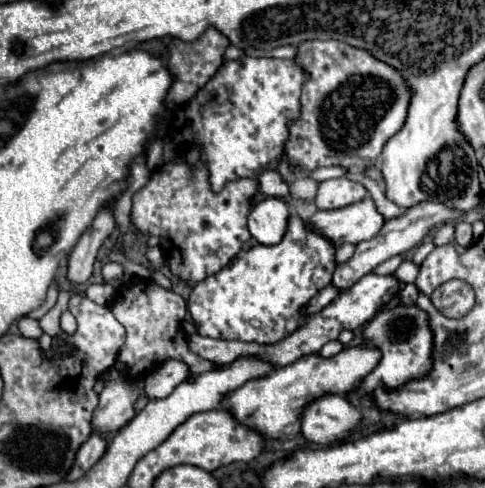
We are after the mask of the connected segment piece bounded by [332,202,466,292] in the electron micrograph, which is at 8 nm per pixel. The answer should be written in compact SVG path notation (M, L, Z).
M418 202L418 206L412 206L410 210L406 210L402 216L386 220L382 230L370 238L368 242L360 242L356 246L354 256L348 262L342 262L336 266L334 276L332 276L332 286L338 288L338 292L346 292L350 286L354 286L354 282L358 282L364 274L372 272L376 266L380 266L382 262L386 262L388 258L396 256L396 254L404 254L412 248L416 248L418 244L422 244L422 240L428 236L428 232L438 226L444 224L448 220L456 220L460 216L464 216L466 212L462 210L454 210L452 206L442 206L442 202Z

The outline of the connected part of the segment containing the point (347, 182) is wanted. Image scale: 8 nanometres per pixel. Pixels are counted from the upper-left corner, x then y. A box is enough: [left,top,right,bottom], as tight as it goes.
[314,176,368,210]

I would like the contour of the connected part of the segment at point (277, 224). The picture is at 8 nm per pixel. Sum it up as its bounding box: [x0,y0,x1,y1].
[248,196,288,244]

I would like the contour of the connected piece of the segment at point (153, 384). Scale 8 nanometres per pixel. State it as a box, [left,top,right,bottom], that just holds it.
[146,360,188,398]

